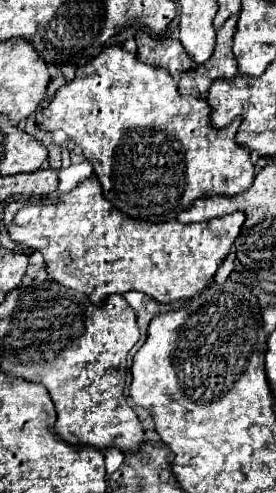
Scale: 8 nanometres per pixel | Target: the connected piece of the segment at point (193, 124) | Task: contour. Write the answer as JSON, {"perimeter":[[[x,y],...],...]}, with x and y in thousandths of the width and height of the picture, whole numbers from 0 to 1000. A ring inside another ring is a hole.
{"perimeter":[[[409,91],[409,95],[388,95],[380,103],[366,103],[366,112],[351,112],[330,128],[301,132],[286,144],[330,144],[322,152],[301,152],[301,148],[279,148],[279,156],[228,172],[199,197],[185,201],[185,209],[134,225],[127,241],[134,241],[134,258],[141,262],[163,262],[163,266],[236,266],[250,270],[250,282],[272,286],[272,294],[286,294],[301,302],[301,314],[315,323],[330,323],[337,331],[337,343],[373,375],[373,387],[380,387],[380,400],[424,420],[438,424],[446,432],[475,436],[475,440],[496,440],[496,444],[525,444],[525,448],[547,448],[547,452],[591,452],[591,448],[627,448],[641,444],[641,436],[656,428],[670,428],[670,420],[685,420],[685,412],[699,412],[707,404],[721,400],[743,400],[743,396],[859,396],[888,383],[909,379],[917,371],[917,359],[924,359],[924,335],[909,327],[909,306],[880,302],[859,286],[851,286],[851,270],[873,254],[873,241],[844,241],[837,254],[808,258],[808,262],[772,262],[764,249],[757,249],[757,233],[764,233],[764,217],[750,209],[743,197],[728,193],[656,193],[649,181],[641,181],[641,164],[620,156],[620,148],[591,136],[554,136],[554,132],[533,132],[533,128],[511,128],[496,120],[496,108],[482,103],[460,103],[453,95],[431,95],[431,91]]]}

